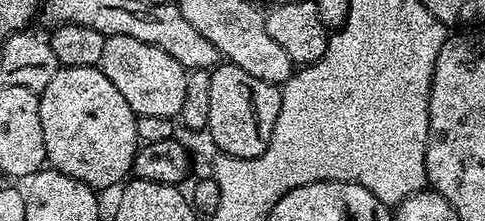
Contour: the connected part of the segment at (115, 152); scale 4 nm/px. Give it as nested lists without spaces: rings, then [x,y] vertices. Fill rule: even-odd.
[[[59,67],[38,101],[40,130],[44,130],[49,167],[95,190],[110,188],[118,183],[121,185],[131,175],[134,156],[140,147],[136,134],[138,117],[132,106],[124,102],[120,90],[108,82],[101,67]]]

